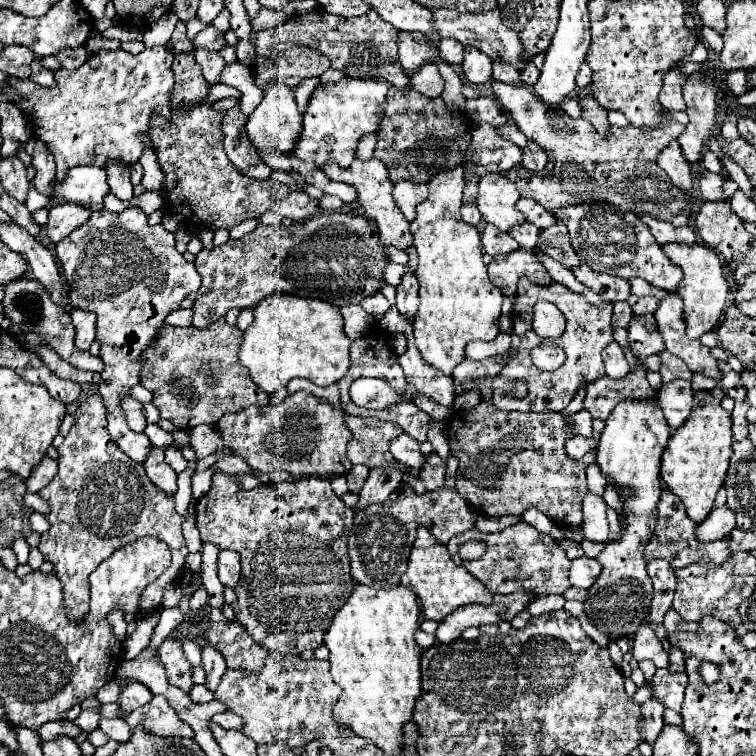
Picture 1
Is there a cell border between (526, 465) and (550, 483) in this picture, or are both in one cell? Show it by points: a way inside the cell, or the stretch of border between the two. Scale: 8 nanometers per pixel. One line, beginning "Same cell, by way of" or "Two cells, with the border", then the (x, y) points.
Same cell, by way of (538, 471)

